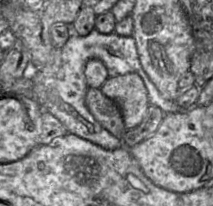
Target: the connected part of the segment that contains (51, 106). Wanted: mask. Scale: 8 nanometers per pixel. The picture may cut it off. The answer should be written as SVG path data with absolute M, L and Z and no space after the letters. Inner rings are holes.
M96 29L87 36L71 35L65 45L53 51L49 62L40 70L31 69L33 96L43 111L54 115L68 133L86 139L106 150L122 147L122 141L105 129L91 114L86 106L87 83L84 74L85 64L90 59L98 59L105 65L108 78L136 73L144 81L149 105L158 106L165 114L183 111L173 100L163 98L144 71L132 36L120 36L114 32L102 34Z

